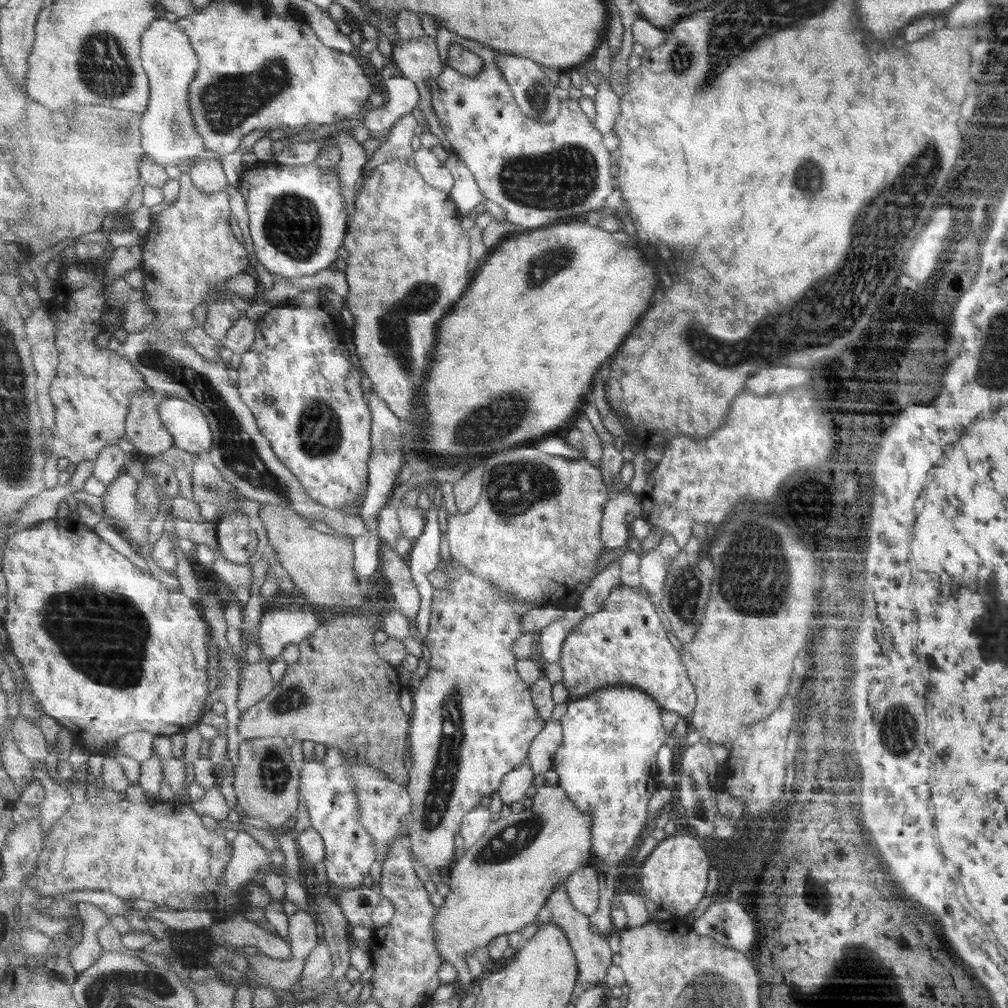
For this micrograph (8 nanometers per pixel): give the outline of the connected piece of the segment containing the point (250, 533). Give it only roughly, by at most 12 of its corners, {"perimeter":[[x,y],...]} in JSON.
{"perimeter":[[231,516],[217,525],[227,560],[250,565],[259,538],[254,523]]}

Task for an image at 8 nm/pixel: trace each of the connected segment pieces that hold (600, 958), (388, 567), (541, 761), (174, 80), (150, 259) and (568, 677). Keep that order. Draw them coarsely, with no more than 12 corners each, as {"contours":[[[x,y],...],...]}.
{"contours":[[[565,883],[545,907],[566,932],[580,972],[578,981],[605,982],[614,950],[591,932]],[[381,540],[391,608],[417,625],[421,597],[410,564]],[[559,720],[546,724],[531,745],[528,762],[536,775],[554,767],[563,745]],[[180,26],[142,36],[143,146],[164,167],[207,150],[189,104],[200,60]],[[182,173],[143,247],[147,329],[187,343],[195,308],[248,273],[229,192]],[[641,586],[571,628],[571,700],[631,685],[690,718],[698,694]]]}

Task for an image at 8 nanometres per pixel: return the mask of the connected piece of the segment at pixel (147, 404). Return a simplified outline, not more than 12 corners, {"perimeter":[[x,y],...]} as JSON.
{"perimeter":[[153,390],[132,396],[126,438],[157,455],[176,446]]}

